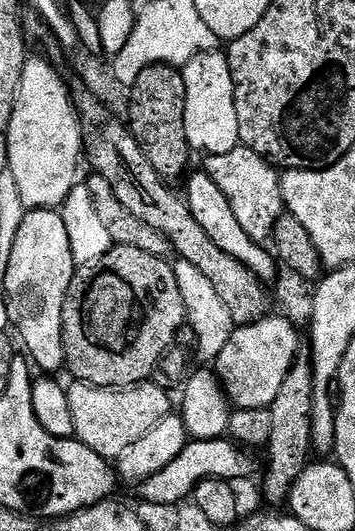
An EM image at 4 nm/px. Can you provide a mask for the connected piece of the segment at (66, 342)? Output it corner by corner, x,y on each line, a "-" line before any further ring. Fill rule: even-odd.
112,245
107,253
97,261
76,266
75,276
65,293
63,302
63,348
65,349
65,367
75,374
74,378
80,383
89,383
92,387
133,387
137,383
148,382
154,376
155,367
159,364
161,353
175,342
175,333
185,322
187,310
185,301
181,301
181,289
177,285
175,268
166,258
145,253
142,249
133,249
129,245

